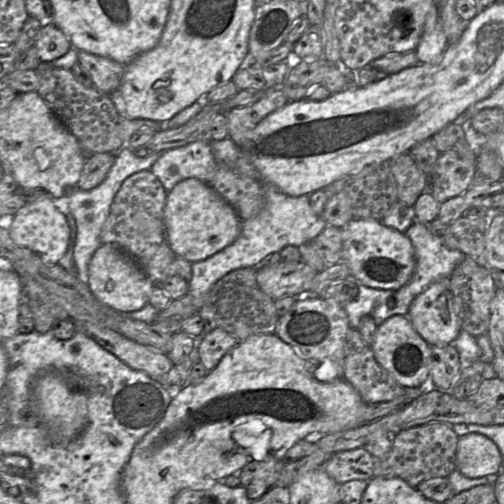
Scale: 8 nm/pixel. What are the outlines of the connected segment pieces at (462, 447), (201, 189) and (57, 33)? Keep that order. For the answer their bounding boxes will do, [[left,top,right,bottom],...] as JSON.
[[456,433,503,478],[163,178,241,262],[34,22,72,63]]

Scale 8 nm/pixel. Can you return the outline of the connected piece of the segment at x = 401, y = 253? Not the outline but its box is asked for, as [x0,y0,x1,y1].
[343,219,415,289]

